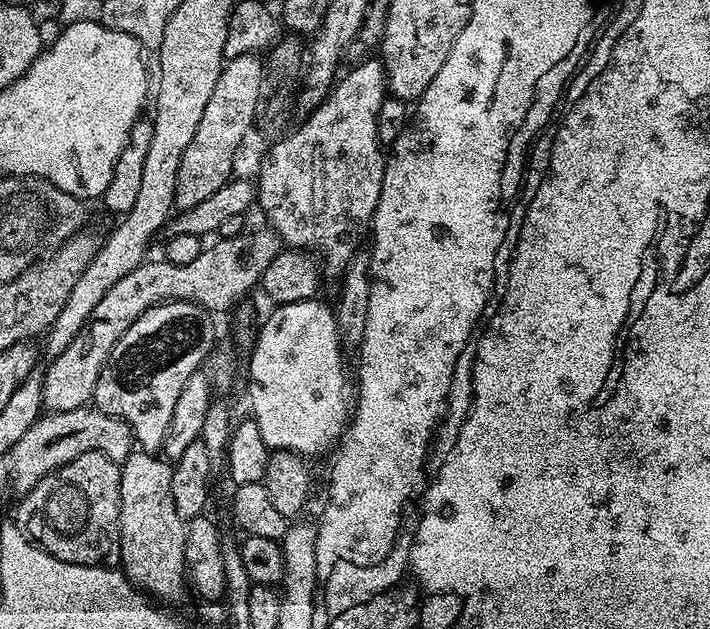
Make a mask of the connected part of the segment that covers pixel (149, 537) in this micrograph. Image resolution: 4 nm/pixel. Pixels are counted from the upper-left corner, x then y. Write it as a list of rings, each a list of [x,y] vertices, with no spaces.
[[[134,450],[121,465],[120,471],[120,551],[119,567],[137,590],[149,597],[172,600],[186,588],[184,567],[184,530],[186,522],[178,518],[170,483],[173,481],[172,464],[159,455]]]

